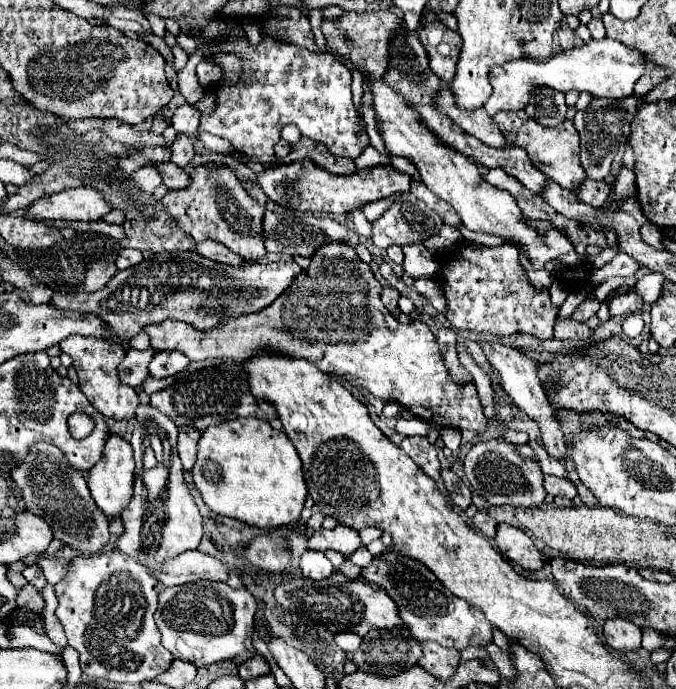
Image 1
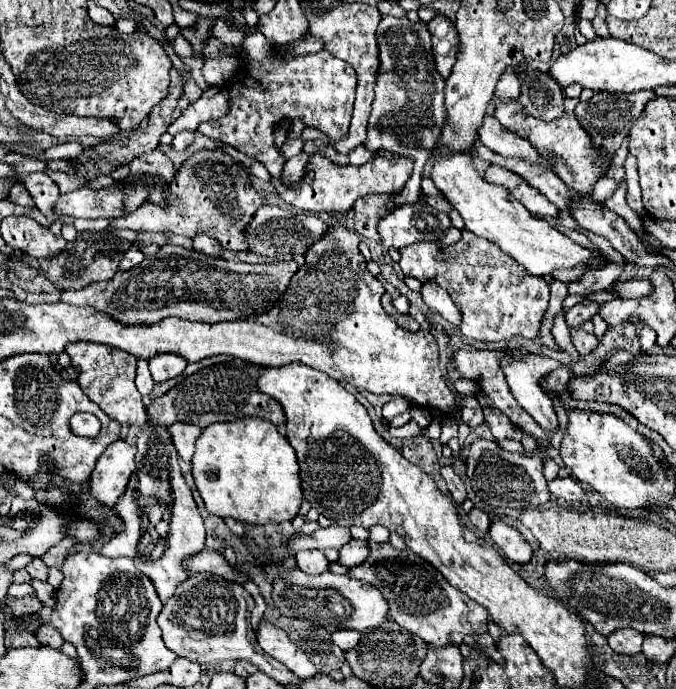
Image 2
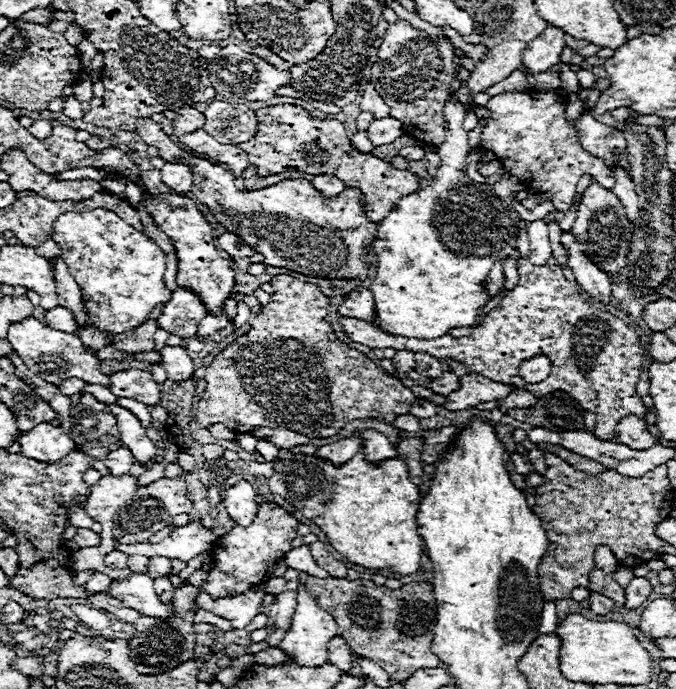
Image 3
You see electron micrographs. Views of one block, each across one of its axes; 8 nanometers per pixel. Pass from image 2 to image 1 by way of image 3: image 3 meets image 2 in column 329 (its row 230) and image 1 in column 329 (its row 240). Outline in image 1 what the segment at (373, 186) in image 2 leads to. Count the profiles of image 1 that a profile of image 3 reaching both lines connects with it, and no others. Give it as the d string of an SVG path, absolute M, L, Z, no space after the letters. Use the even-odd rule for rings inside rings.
M296 160L292 164L266 168L256 174L258 188L268 196L268 200L302 212L326 212L326 214L346 214L356 206L376 202L399 193L409 193L412 177L393 167L376 166L368 170L358 170L350 176L330 174L324 168L312 164L312 160Z

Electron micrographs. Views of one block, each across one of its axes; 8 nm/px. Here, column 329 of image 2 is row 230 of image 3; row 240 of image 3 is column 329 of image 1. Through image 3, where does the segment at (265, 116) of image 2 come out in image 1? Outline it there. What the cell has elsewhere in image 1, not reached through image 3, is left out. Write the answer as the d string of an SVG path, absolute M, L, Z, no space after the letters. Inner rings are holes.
M262 30L262 42L258 46L252 46L246 38L244 40L210 40L210 42L202 42L198 50L202 52L204 60L214 62L224 72L222 80L214 84L214 90L210 90L210 94L214 94L216 108L202 114L200 130L228 140L238 152L248 154L252 160L262 162L266 168L276 168L274 144L280 140L280 130L286 124L294 124L298 126L302 136L314 142L322 142L328 148L328 152L334 154L336 158L344 156L344 158L356 160L362 154L362 150L370 144L362 118L352 104L352 92L350 92L352 70L346 68L342 62L338 62L332 54L328 52L316 54L296 44L280 42L274 36L266 34L264 30Z

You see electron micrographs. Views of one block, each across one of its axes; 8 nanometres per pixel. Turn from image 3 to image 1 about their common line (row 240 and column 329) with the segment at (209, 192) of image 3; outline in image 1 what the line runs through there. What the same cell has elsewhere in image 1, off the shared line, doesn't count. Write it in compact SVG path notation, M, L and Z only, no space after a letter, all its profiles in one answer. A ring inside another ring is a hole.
M330 242L324 248L320 248L312 256L312 264L308 270L304 270L292 286L284 294L276 298L268 308L244 314L238 318L228 318L220 326L200 332L192 326L186 326L184 322L176 320L164 320L154 326L146 326L142 332L150 336L150 346L156 350L180 350L190 360L208 360L208 358L232 358L236 362L242 362L256 354L258 350L270 348L288 356L306 358L314 362L320 370L326 374L336 374L344 380L350 380L352 386L368 390L372 396L386 400L386 402L398 402L402 408L412 412L416 418L422 418L424 422L432 426L440 426L446 422L446 428L456 430L474 430L484 432L488 426L488 418L484 414L484 408L480 404L478 390L474 382L456 382L452 380L448 366L444 362L444 356L438 348L438 342L430 328L416 320L414 324L402 324L398 322L382 304L380 300L382 286L374 278L368 264L364 264L354 248L342 244L342 242Z

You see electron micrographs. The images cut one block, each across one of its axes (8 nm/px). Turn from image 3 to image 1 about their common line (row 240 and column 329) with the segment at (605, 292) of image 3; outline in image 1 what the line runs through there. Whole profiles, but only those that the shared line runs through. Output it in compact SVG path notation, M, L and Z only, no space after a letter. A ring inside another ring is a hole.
M308 550L302 554L300 568L302 568L302 576L312 580L330 578L334 572L334 566L330 564L330 560L322 552L314 552L314 550Z

